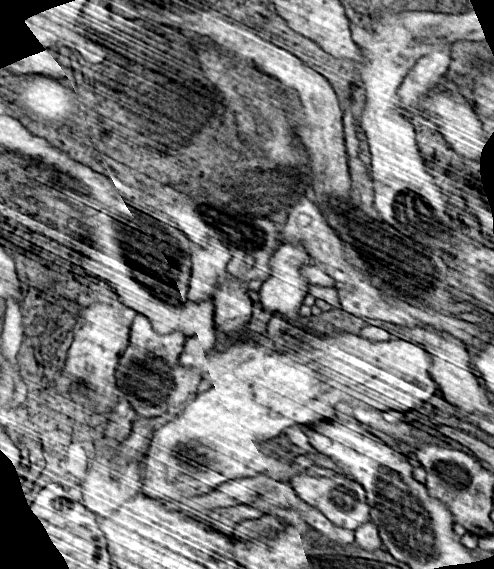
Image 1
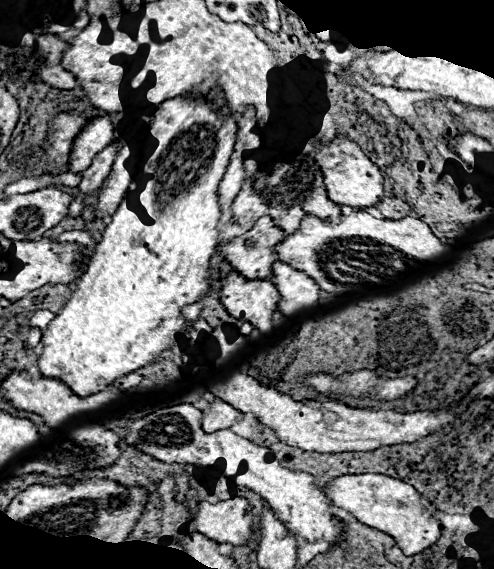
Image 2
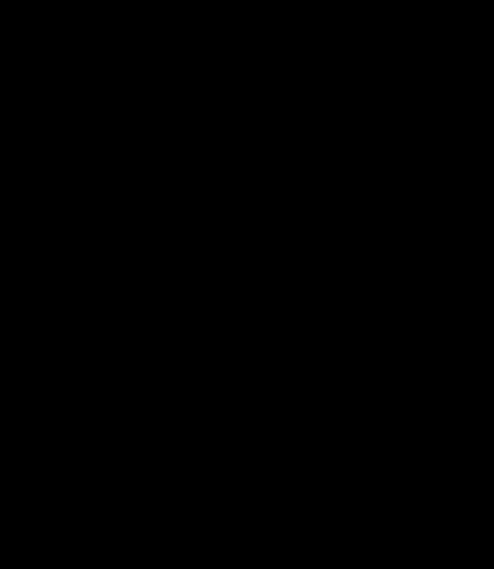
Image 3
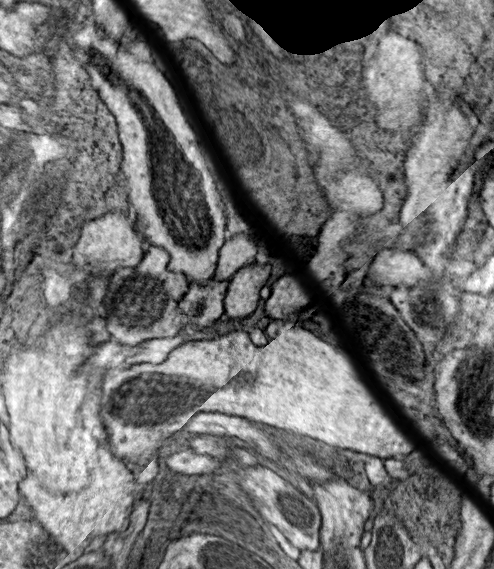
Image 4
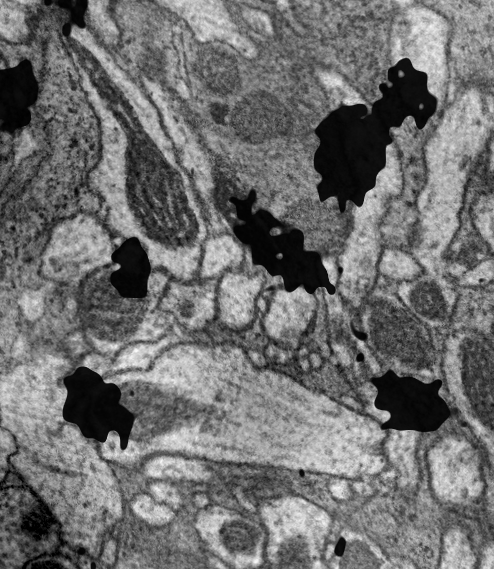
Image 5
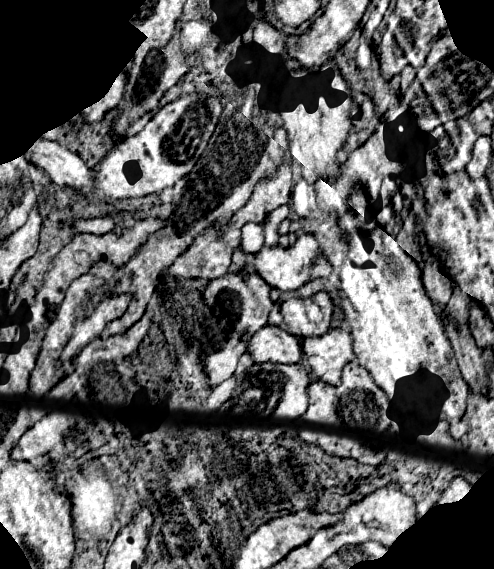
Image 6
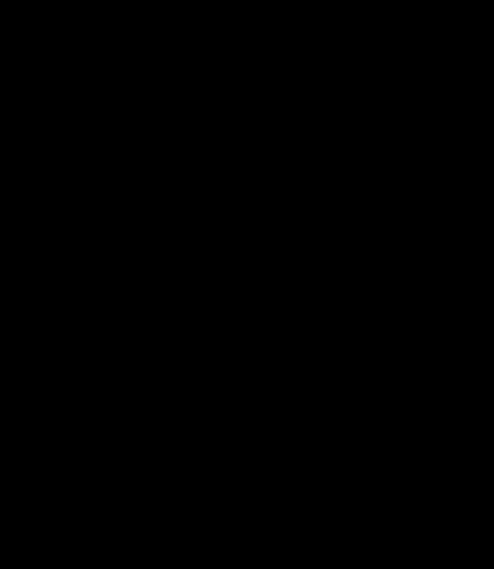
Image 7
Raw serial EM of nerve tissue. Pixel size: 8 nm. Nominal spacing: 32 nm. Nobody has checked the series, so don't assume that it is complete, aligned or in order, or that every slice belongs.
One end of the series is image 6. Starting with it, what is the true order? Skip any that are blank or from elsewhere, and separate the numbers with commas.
6, 1, 2, 5, 4

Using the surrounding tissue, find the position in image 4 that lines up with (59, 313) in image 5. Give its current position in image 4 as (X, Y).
(83, 300)

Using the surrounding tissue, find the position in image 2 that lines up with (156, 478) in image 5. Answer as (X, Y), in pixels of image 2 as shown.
(113, 163)

